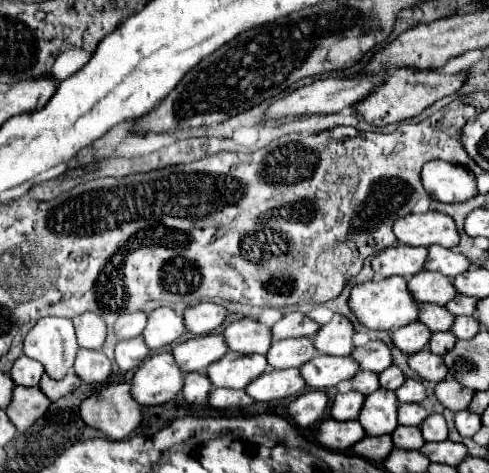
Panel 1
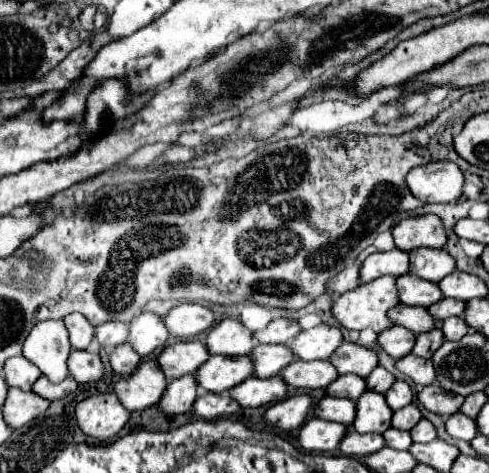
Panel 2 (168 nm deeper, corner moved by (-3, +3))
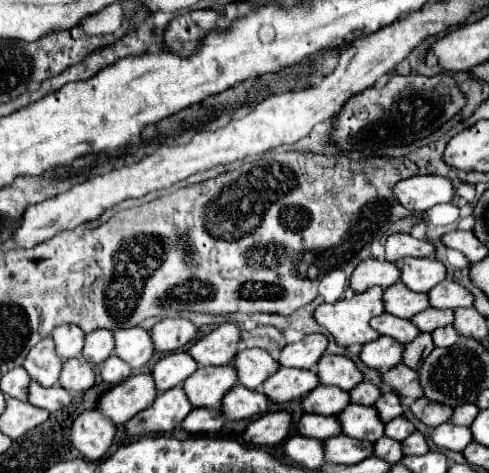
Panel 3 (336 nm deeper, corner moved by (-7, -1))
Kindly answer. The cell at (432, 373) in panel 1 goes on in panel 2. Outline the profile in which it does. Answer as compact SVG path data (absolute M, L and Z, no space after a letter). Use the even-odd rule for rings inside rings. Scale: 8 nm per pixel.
M407 354L395 362L397 370L405 376L409 376L417 386L429 386L435 380L435 370L431 366L431 360L427 358L415 358L413 354Z

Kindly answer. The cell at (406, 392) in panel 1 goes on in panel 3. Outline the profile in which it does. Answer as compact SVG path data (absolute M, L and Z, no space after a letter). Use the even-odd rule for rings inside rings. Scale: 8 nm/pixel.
M387 392L387 394L383 394L383 396L375 402L375 408L377 408L379 418L381 418L383 422L389 422L389 420L393 420L393 418L397 418L397 416L403 414L399 396L397 396L395 392Z

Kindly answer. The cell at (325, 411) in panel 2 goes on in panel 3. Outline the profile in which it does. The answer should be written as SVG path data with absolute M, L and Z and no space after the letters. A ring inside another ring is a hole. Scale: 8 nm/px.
M305 414L297 426L299 434L327 440L335 434L341 434L339 430L339 418L337 416L323 416L323 414Z

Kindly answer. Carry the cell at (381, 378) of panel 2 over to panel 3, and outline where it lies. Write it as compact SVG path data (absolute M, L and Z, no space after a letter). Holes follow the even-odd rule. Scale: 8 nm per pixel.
M363 380L361 384L357 384L351 390L351 402L353 404L365 404L365 406L373 406L381 396L381 390L371 382L371 380Z

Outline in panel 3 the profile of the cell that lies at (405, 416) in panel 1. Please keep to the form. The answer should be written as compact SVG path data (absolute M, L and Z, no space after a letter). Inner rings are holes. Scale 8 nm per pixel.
M405 416L393 418L391 422L385 424L385 436L393 438L393 440L399 440L399 442L403 442L413 432L415 432L415 426Z

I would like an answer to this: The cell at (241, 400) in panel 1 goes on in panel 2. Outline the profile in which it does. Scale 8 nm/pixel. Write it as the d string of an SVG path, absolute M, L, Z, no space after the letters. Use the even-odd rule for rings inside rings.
M201 392L193 404L193 414L203 420L219 420L235 414L239 410L237 402L231 402L227 394L207 394Z

